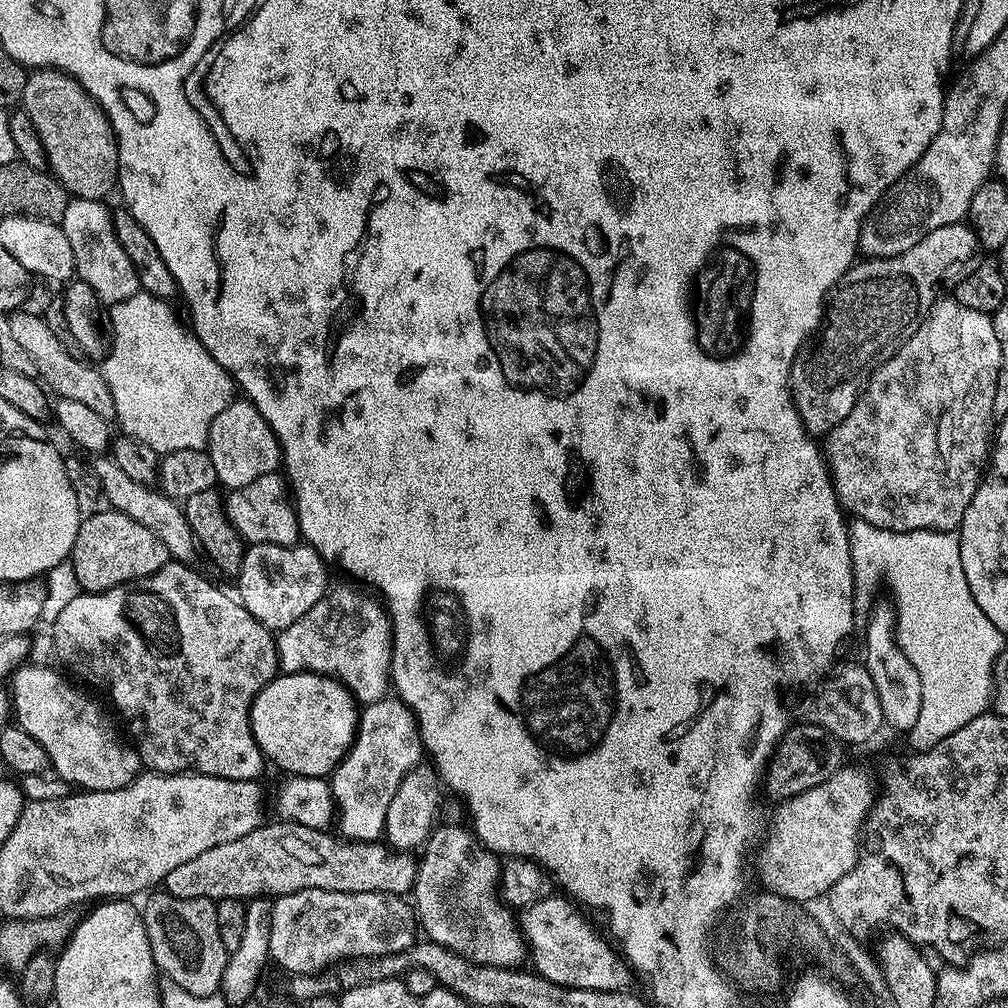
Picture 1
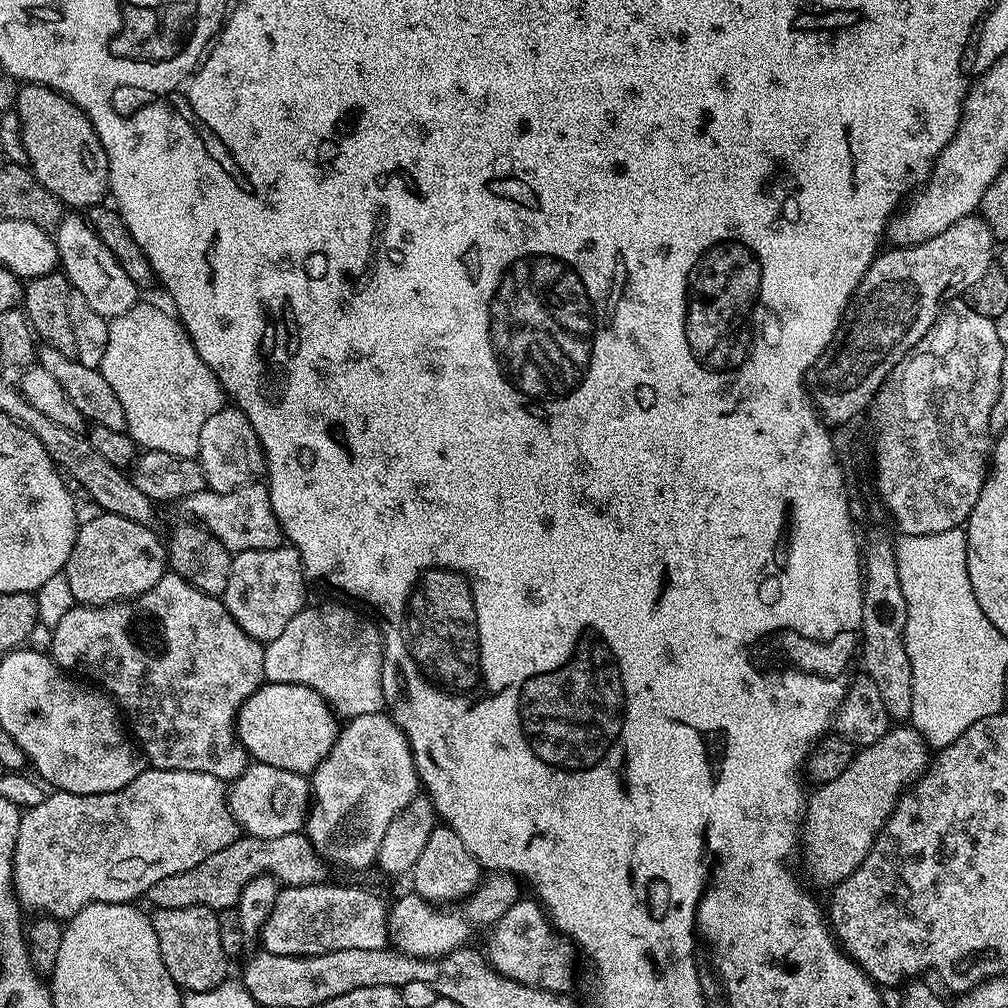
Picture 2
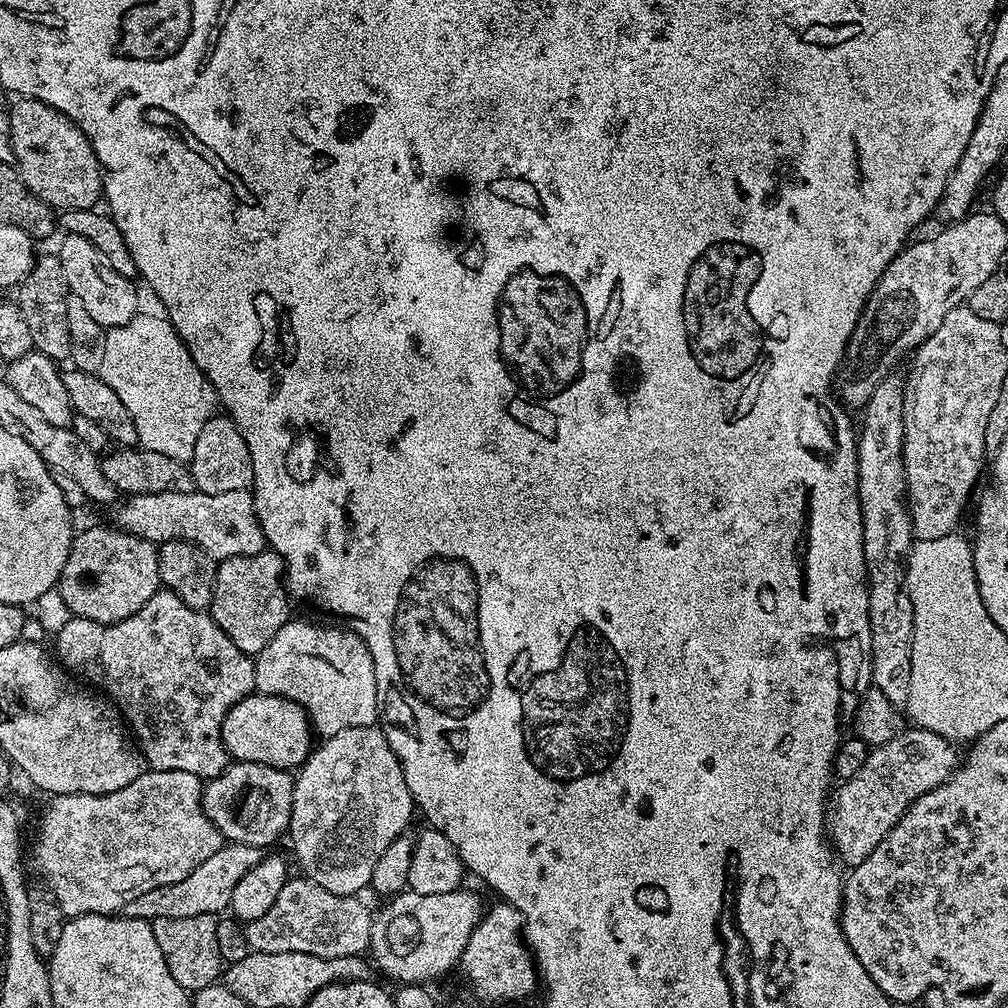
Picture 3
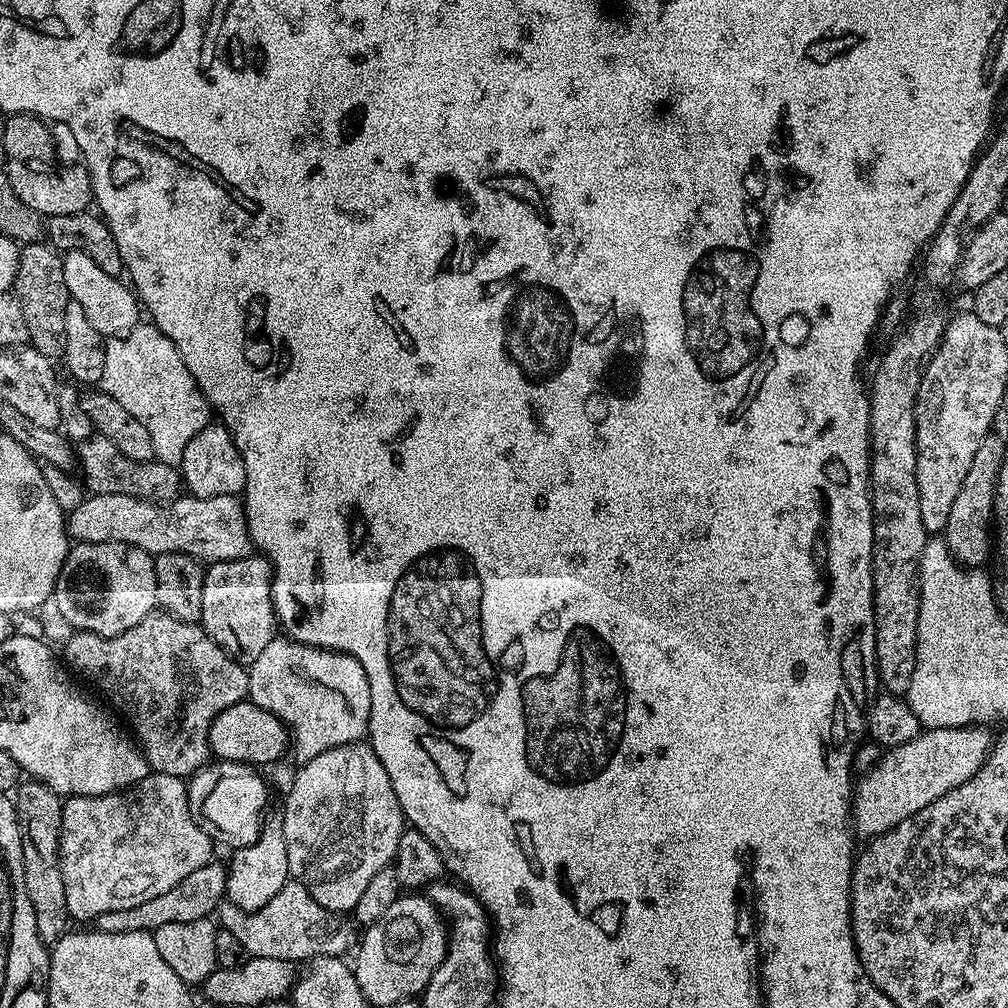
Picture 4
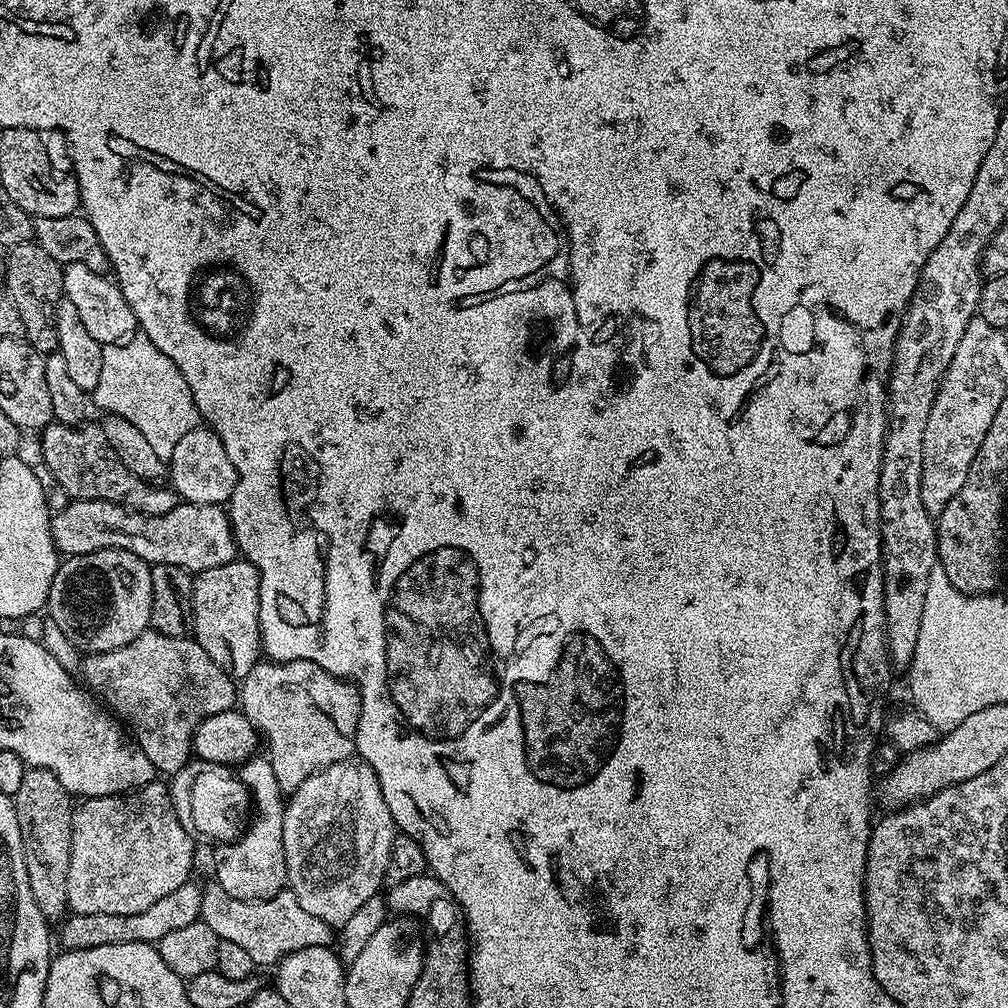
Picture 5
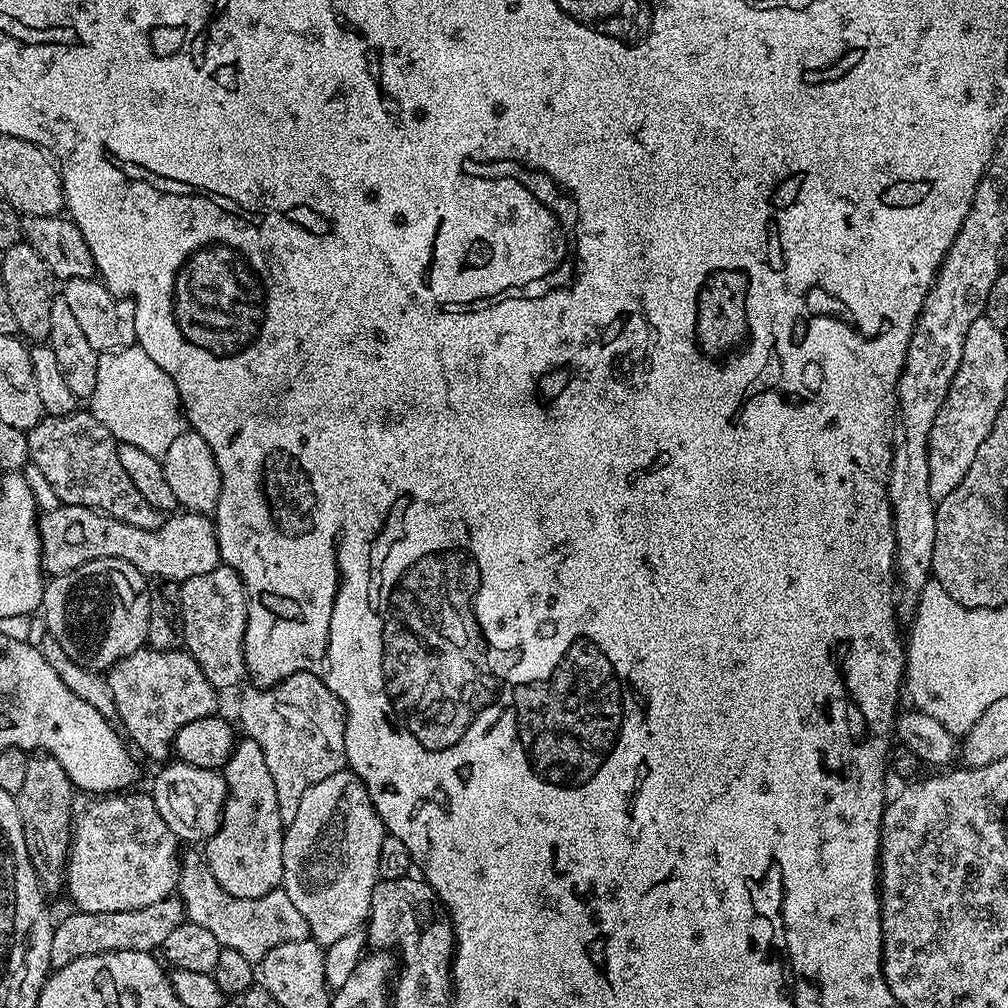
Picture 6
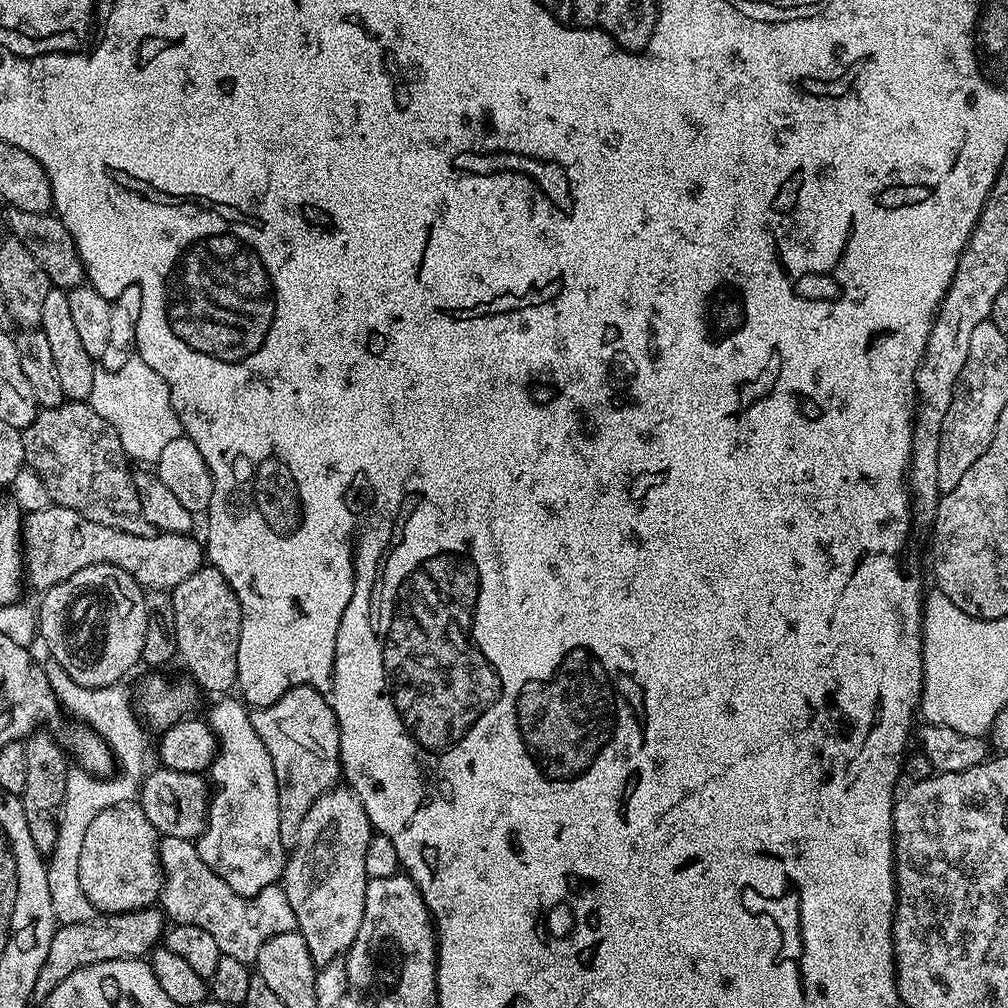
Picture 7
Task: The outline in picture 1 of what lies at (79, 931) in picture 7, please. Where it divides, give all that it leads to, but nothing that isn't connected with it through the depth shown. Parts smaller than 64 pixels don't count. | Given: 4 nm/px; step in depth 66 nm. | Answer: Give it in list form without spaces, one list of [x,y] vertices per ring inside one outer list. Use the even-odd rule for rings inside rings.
[[[276,822],[280,824],[261,823],[260,827],[250,830],[250,834],[242,834],[242,838],[234,838],[234,842],[222,842],[222,846],[214,846],[210,850],[205,850],[203,854],[198,854],[198,858],[190,858],[190,862],[182,862],[182,866],[177,866],[166,874],[162,888],[163,891],[169,892],[174,898],[206,898],[207,900],[242,900],[247,901],[249,898],[260,898],[267,894],[269,897],[285,896],[294,894],[298,890],[330,890],[331,892],[349,892],[358,894],[359,892],[385,892],[395,896],[404,896],[411,893],[416,886],[416,869],[418,860],[411,852],[397,852],[388,847],[384,842],[369,842],[366,840],[345,840],[331,831],[302,826],[291,822]]]

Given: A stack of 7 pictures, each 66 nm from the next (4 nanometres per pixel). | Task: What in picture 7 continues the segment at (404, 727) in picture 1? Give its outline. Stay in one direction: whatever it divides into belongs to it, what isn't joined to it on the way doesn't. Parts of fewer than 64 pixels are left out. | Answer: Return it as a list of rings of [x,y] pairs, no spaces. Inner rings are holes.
[[[347,786],[322,794],[298,826],[296,841],[286,856],[282,887],[294,910],[296,931],[306,938],[310,958],[318,966],[341,959],[362,926],[369,882],[366,846],[372,835],[374,829],[362,802]]]

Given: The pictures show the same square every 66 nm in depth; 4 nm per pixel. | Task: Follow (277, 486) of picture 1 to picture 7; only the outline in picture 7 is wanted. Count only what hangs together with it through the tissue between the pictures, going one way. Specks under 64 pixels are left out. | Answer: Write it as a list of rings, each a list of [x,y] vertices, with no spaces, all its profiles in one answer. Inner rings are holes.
[[[51,506],[42,510],[34,510],[27,513],[22,520],[22,551],[24,554],[24,571],[29,585],[47,590],[54,587],[58,582],[70,578],[70,574],[78,574],[86,566],[95,564],[113,564],[126,574],[130,574],[140,583],[141,588],[162,588],[171,590],[177,588],[190,574],[194,574],[199,568],[205,567],[206,548],[203,543],[195,540],[195,535],[182,532],[156,532],[150,536],[142,534],[130,534],[118,530],[114,526],[102,526],[102,522],[90,522],[82,518],[69,508]]]

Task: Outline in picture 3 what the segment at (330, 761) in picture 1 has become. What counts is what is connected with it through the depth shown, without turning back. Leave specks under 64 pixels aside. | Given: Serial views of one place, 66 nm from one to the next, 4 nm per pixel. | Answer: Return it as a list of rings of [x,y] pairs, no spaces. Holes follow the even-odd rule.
[[[253,694],[239,700],[222,722],[222,742],[233,761],[265,764],[271,768],[296,770],[308,759],[313,747],[314,729],[300,704],[284,696]]]

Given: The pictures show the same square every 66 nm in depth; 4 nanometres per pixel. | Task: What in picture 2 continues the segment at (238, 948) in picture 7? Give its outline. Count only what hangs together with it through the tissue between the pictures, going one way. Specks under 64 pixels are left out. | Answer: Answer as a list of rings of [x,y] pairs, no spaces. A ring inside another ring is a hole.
[[[307,884],[281,887],[278,902],[266,918],[258,937],[263,951],[279,956],[317,956],[334,950],[374,950],[388,944],[388,908],[364,888],[347,888],[344,884]]]

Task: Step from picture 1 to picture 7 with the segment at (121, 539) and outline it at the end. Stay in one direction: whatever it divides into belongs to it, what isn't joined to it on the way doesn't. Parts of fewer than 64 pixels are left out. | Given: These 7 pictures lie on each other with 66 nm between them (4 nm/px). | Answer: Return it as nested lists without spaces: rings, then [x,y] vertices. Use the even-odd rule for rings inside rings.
[[[95,564],[78,570],[78,574],[70,574],[62,582],[47,589],[43,593],[44,601],[38,604],[39,629],[38,636],[48,647],[47,655],[78,686],[87,688],[105,688],[111,684],[121,683],[124,675],[131,670],[135,664],[141,663],[142,642],[146,642],[146,598],[145,589],[126,570],[122,570],[113,564]]]

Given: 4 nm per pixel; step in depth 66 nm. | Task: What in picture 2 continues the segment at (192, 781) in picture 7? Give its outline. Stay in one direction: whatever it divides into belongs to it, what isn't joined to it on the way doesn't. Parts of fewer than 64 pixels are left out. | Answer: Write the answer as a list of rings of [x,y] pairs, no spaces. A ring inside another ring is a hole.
[[[249,763],[248,769],[227,789],[228,808],[241,833],[249,836],[282,838],[282,834],[300,832],[305,827],[310,807],[310,780],[307,775],[282,770],[269,764]]]

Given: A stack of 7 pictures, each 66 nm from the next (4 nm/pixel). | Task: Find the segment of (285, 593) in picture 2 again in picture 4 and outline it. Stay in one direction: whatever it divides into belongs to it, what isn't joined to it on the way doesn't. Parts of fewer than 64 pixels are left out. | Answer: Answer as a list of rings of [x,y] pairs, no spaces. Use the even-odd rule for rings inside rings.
[[[253,554],[237,560],[208,564],[202,586],[199,625],[226,654],[245,666],[254,662],[278,632],[272,605],[272,564],[263,555]]]

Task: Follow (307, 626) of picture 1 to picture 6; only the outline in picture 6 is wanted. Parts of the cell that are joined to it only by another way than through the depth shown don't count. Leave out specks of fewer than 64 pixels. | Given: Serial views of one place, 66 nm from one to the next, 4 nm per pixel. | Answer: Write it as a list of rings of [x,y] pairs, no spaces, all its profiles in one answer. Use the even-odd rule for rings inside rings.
[[[312,672],[290,674],[273,688],[248,686],[240,696],[240,724],[248,731],[245,733],[262,746],[266,767],[270,769],[270,778],[274,778],[274,790],[278,793],[278,814],[285,826],[294,822],[302,794],[306,794],[314,782],[322,782],[322,778],[330,778],[330,774],[345,771],[348,759],[344,741],[347,724],[344,703]]]

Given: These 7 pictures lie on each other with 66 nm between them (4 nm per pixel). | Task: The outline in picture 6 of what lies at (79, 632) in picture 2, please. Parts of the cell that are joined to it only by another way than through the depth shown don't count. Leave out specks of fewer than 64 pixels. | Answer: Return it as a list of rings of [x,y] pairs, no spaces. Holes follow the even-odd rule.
[[[145,646],[109,668],[106,679],[110,694],[114,694],[116,716],[124,723],[123,731],[126,736],[128,731],[127,739],[134,748],[136,743],[135,751],[141,757],[167,761],[173,755],[180,728],[186,726],[186,722],[194,722],[217,711],[218,689],[206,678],[187,650],[161,650]]]

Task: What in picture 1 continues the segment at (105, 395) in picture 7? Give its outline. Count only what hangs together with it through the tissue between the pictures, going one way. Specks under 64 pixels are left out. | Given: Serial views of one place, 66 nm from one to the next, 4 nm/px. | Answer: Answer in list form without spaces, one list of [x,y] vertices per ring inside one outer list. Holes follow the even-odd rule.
[[[143,290],[111,305],[110,347],[102,361],[102,375],[114,398],[114,420],[120,423],[119,431],[125,436],[138,438],[157,454],[207,449],[214,418],[218,418],[218,414],[222,414],[222,410],[226,410],[226,406],[234,399],[234,381],[230,373],[222,370],[222,366],[210,358],[206,346],[202,346],[183,319],[180,321],[176,317],[170,305],[168,300],[159,300]]]

